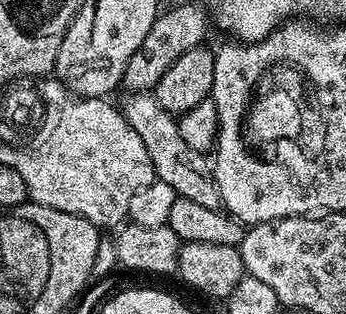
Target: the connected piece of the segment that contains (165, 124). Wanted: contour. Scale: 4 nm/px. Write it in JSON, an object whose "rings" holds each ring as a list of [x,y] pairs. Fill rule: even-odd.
{"rings":[[[132,92],[125,97],[127,100],[120,104],[122,117],[140,134],[140,142],[144,142],[144,150],[148,150],[148,158],[152,158],[154,175],[157,179],[168,182],[177,196],[183,196],[196,202],[199,206],[217,208],[222,203],[216,190],[216,182],[212,175],[211,165],[201,152],[192,150],[184,138],[180,138],[177,119],[150,92]]]}

